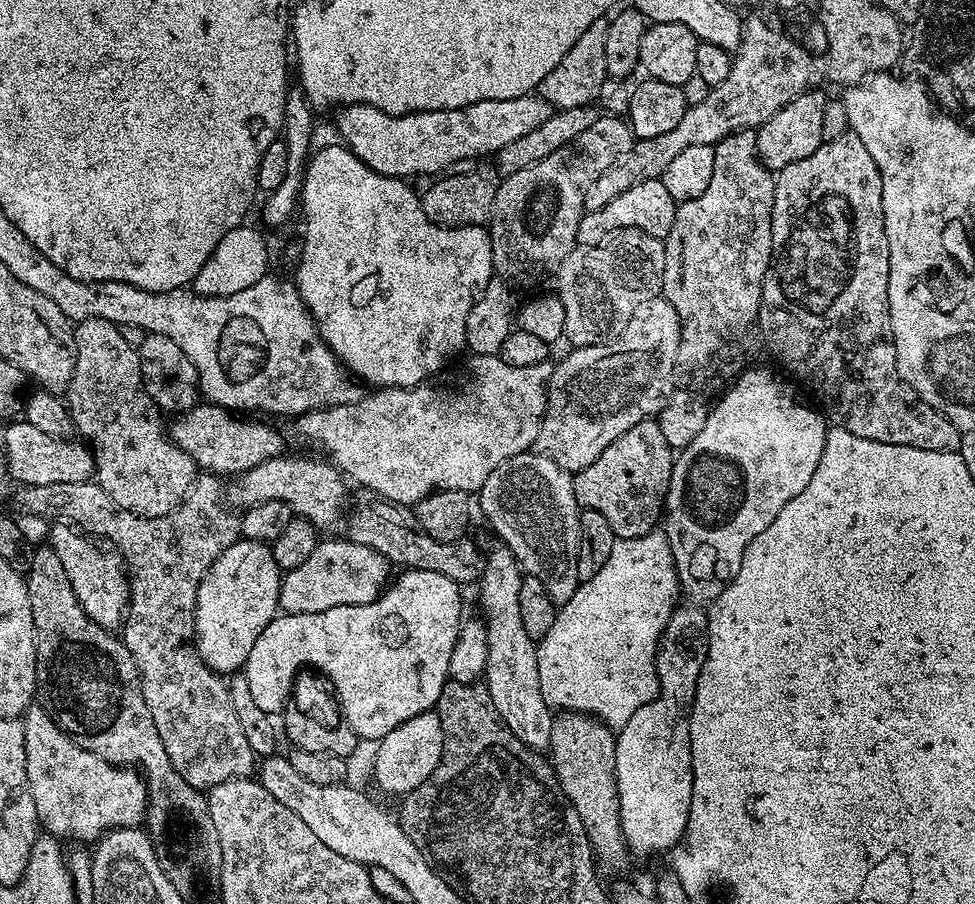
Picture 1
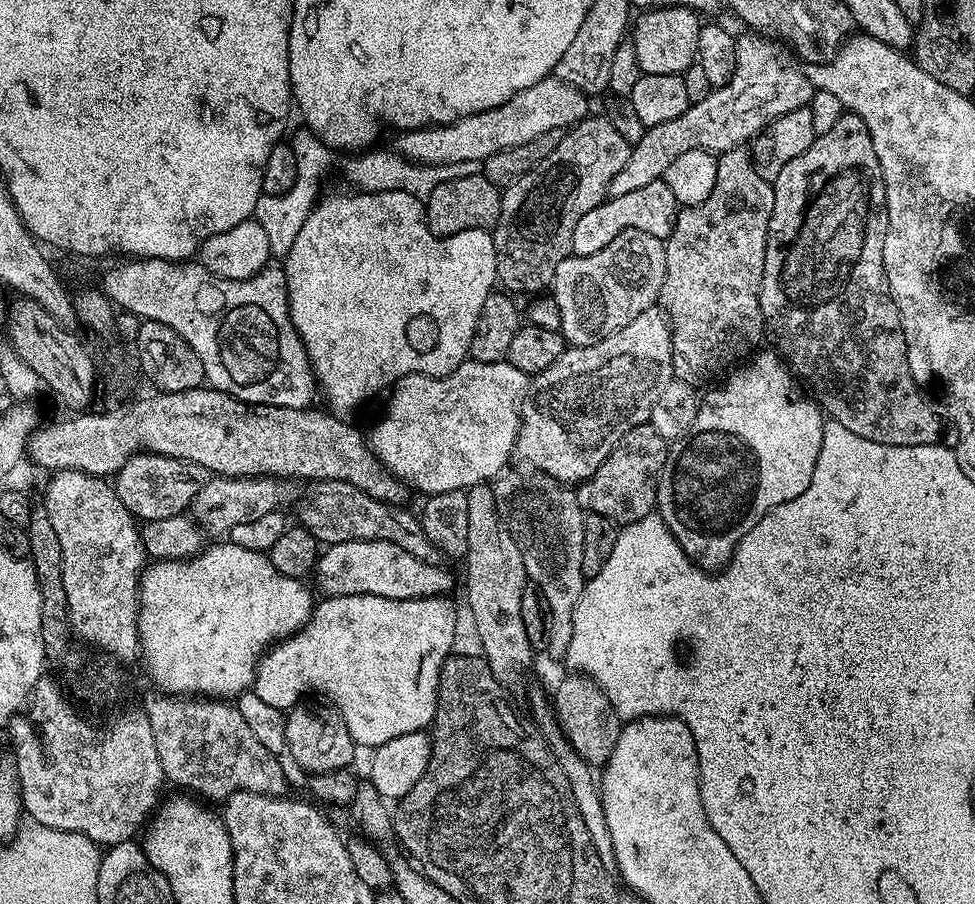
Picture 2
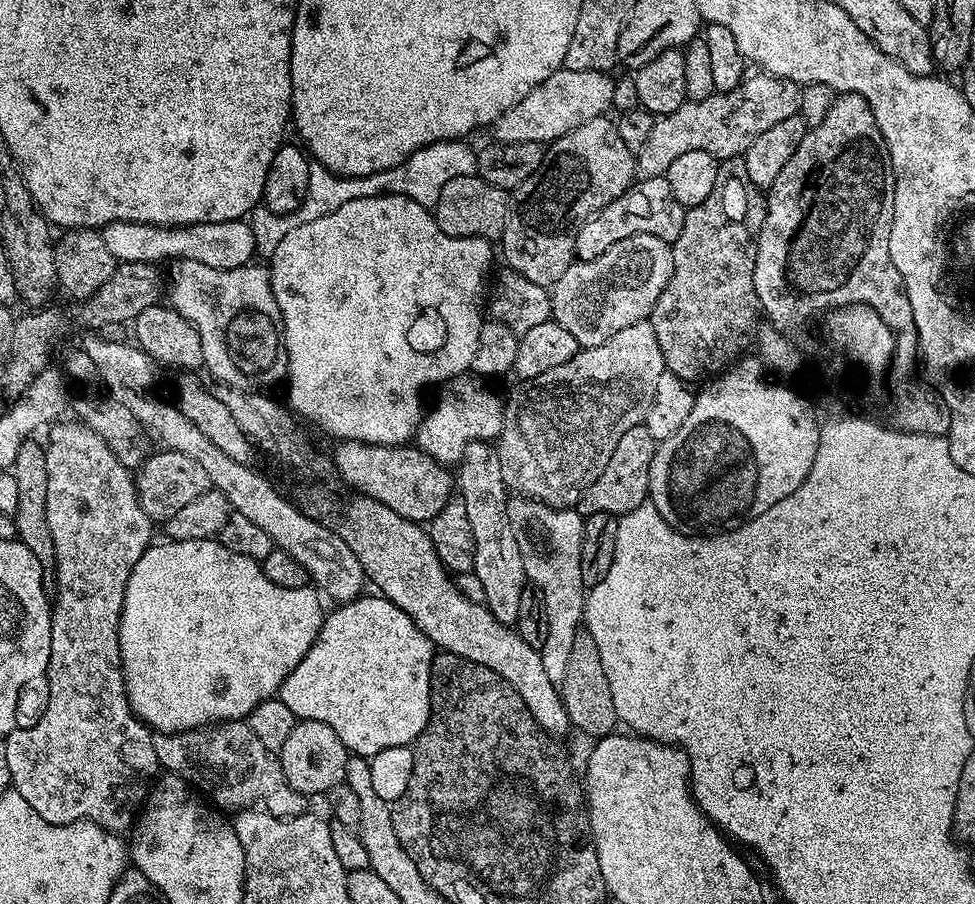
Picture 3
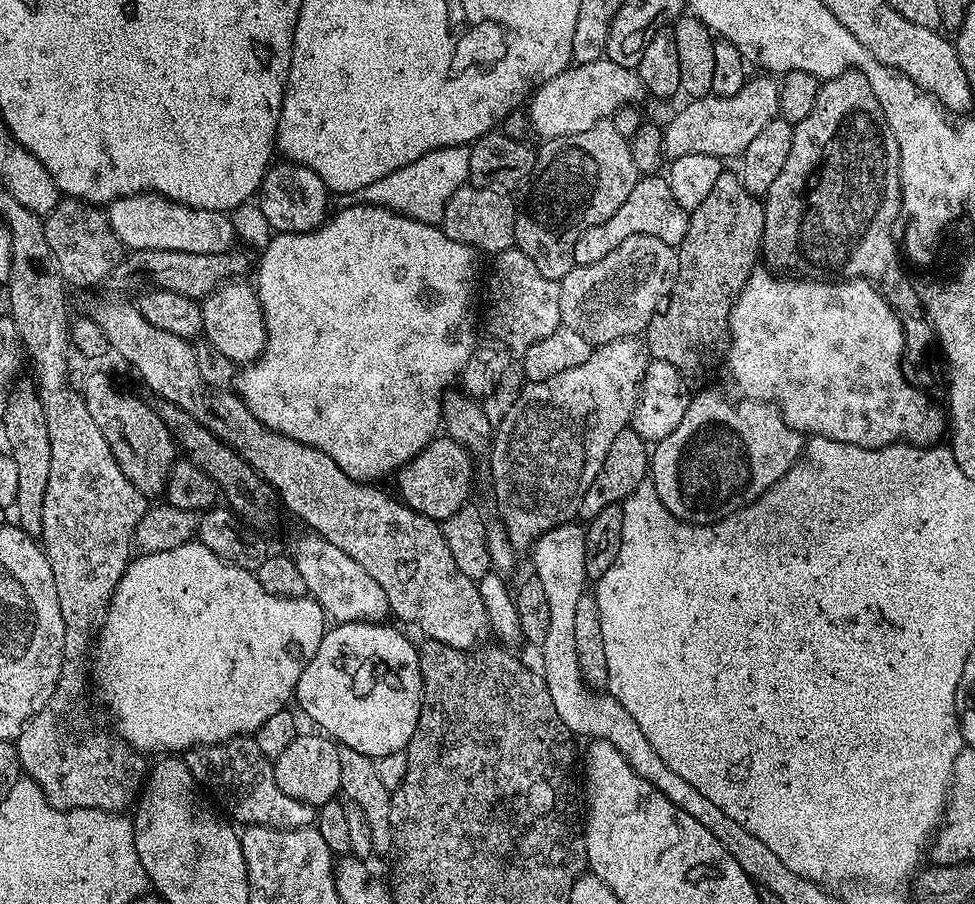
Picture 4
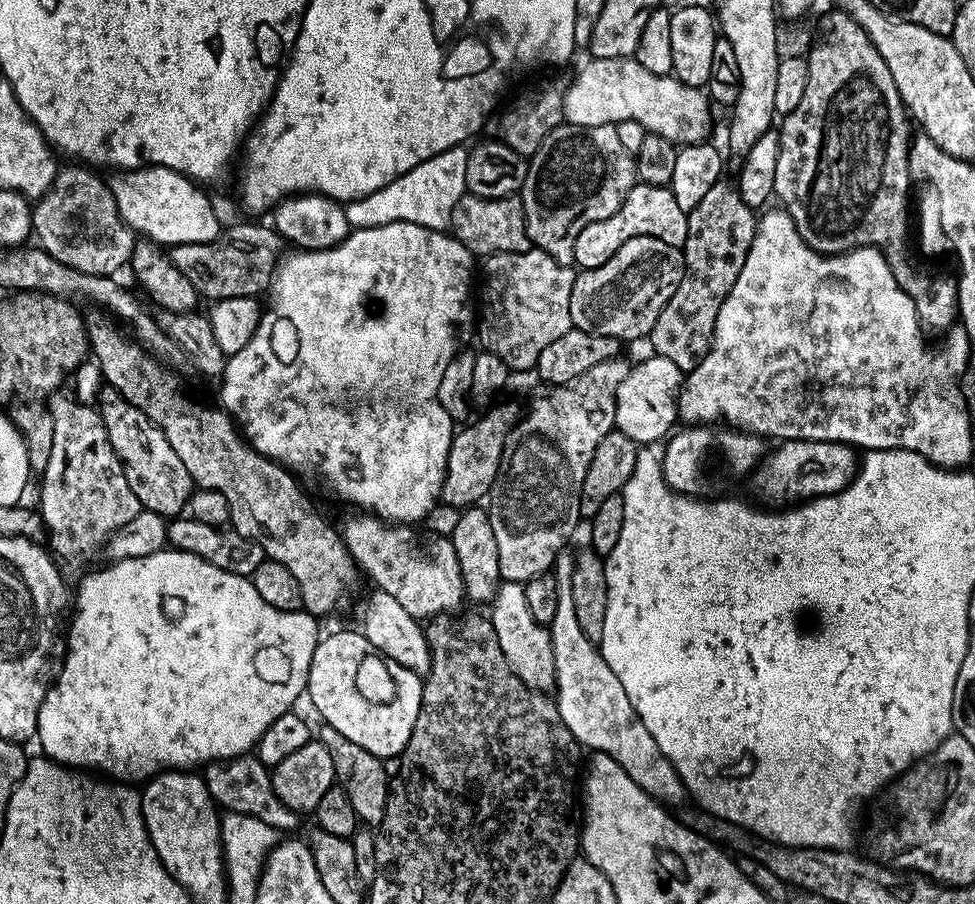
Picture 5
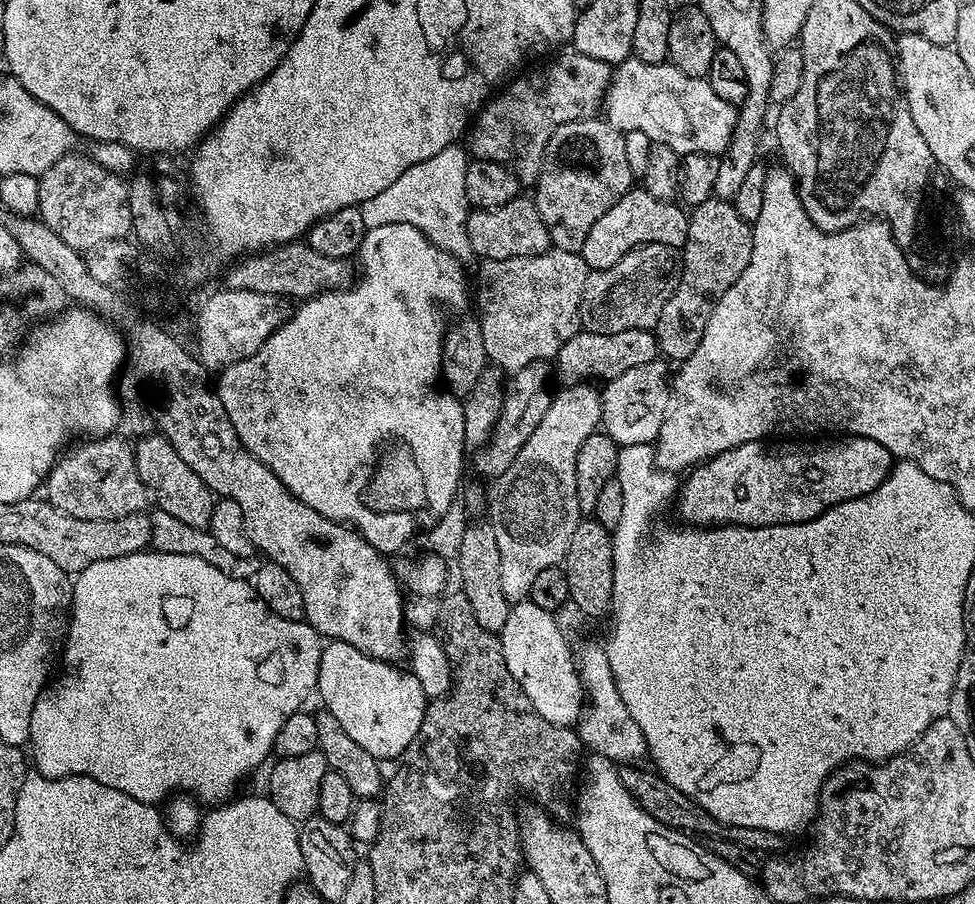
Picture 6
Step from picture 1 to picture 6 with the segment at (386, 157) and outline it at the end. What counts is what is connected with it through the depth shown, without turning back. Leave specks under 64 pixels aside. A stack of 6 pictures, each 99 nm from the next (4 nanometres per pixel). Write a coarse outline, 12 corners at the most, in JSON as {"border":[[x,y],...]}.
{"border":[[671,62],[615,65],[602,112],[719,157],[738,108]]}

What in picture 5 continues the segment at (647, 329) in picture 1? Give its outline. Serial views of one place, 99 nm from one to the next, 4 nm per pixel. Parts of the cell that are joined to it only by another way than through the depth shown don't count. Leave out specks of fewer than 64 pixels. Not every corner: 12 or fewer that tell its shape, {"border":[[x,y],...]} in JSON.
{"border":[[624,358],[541,387],[486,497],[501,581],[549,571]]}

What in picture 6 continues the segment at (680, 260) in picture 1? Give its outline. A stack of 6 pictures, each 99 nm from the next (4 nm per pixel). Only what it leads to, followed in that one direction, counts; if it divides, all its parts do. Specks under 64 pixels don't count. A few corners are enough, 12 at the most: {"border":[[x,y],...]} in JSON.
{"border":[[730,200],[695,205],[680,281],[654,329],[661,357],[690,358],[752,253]]}

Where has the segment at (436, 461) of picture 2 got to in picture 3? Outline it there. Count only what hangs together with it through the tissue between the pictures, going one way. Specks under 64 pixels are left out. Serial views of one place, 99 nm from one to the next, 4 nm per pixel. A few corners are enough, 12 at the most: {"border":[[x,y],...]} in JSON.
{"border":[[475,374],[439,389],[414,437],[442,466],[495,441],[505,401]]}

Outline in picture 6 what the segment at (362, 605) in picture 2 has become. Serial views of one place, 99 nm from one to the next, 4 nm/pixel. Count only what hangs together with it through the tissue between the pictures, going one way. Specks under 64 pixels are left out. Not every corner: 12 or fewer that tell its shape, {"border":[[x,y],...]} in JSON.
{"border":[[334,640],[318,696],[377,760],[422,726],[411,671]]}

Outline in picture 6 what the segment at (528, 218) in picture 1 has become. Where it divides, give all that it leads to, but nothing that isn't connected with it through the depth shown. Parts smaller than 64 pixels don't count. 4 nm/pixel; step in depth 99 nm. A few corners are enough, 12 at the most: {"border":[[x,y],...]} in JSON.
{"border":[[604,118],[554,130],[536,209],[556,248],[634,184],[624,133]]}

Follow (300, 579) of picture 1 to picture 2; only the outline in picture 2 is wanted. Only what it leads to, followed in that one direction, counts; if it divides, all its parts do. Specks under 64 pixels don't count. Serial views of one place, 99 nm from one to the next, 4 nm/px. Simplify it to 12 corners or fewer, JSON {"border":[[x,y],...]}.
{"border":[[389,540],[327,545],[315,587],[330,596],[448,596],[440,564]]}

